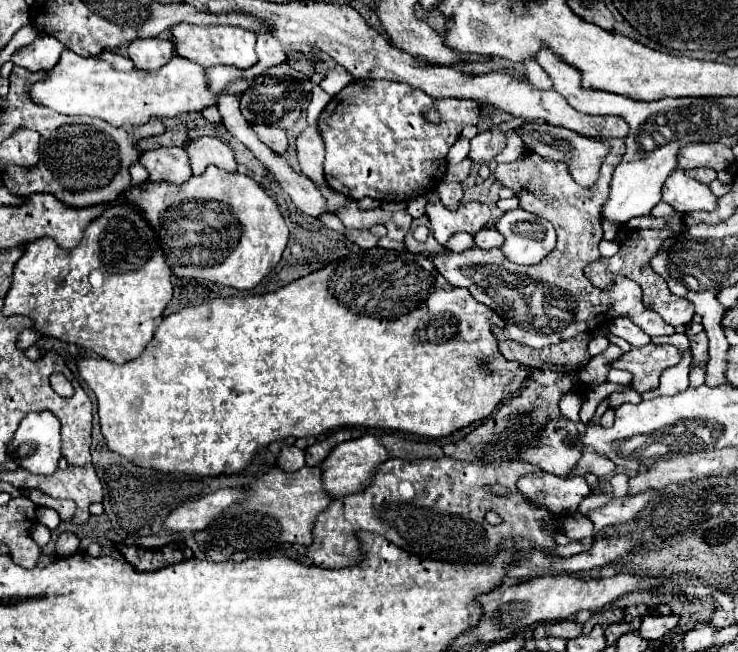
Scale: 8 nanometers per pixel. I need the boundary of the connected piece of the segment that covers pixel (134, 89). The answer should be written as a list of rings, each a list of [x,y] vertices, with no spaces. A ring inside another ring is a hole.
[[[64,48],[60,62],[50,70],[50,76],[30,88],[30,98],[60,114],[86,114],[106,120],[112,126],[146,124],[156,116],[172,118],[182,112],[200,112],[214,104],[214,96],[206,86],[204,68],[180,56],[174,56],[158,70],[140,70],[130,58],[114,52],[82,58],[68,48]]]

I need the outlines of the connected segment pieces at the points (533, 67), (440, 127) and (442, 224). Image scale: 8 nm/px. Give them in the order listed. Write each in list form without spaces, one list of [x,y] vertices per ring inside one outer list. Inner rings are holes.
[[[528,58],[522,62],[526,72],[528,72],[528,80],[536,86],[536,88],[552,88],[552,82],[548,78],[548,74],[538,66],[538,62],[534,58]]]
[[[352,80],[328,102],[318,118],[326,144],[326,184],[344,196],[370,196],[380,202],[426,196],[444,180],[448,148],[458,140],[466,124],[478,124],[478,120],[480,106],[472,100],[434,100],[426,92],[394,80]],[[432,104],[440,110],[438,124],[428,122],[424,116]]]
[[[432,196],[430,204],[426,206],[426,214],[430,218],[434,238],[440,244],[446,244],[450,236],[456,232],[468,232],[474,236],[476,232],[486,228],[492,218],[488,204],[468,202],[468,204],[458,204],[456,210],[448,210],[438,202],[438,196]]]

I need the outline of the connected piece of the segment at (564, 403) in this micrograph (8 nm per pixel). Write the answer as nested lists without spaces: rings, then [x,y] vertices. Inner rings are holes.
[[[574,390],[574,392],[567,392],[563,394],[559,408],[562,416],[570,419],[573,422],[579,422],[579,412],[581,410],[583,400],[582,397]]]

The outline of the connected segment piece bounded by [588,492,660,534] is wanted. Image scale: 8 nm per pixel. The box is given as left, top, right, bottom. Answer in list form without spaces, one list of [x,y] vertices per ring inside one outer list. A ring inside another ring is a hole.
[[[642,492],[636,496],[624,496],[624,498],[612,498],[604,508],[598,508],[588,514],[588,518],[594,522],[596,534],[608,526],[624,524],[640,514],[640,510],[646,508],[650,498],[658,496],[660,492]]]

